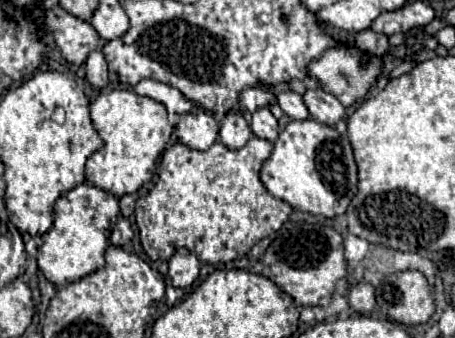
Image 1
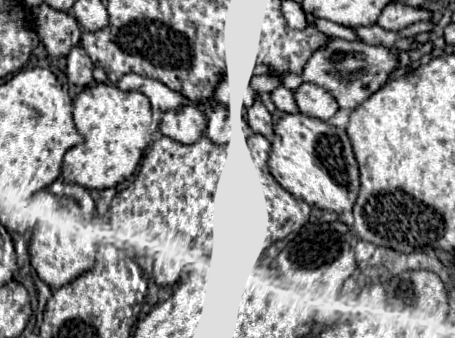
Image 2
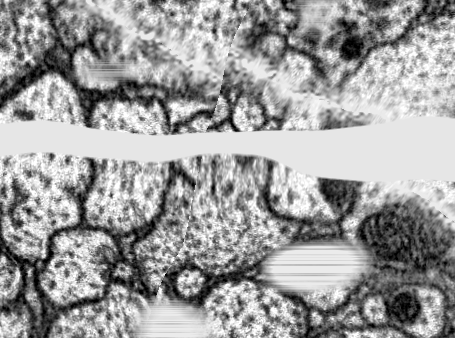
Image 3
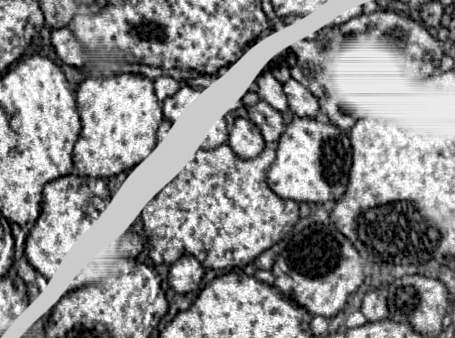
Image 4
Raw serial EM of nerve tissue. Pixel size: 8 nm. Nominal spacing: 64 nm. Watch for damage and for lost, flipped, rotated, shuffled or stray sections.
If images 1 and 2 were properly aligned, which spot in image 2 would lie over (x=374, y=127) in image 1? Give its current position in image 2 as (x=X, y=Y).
(x=375, y=126)

